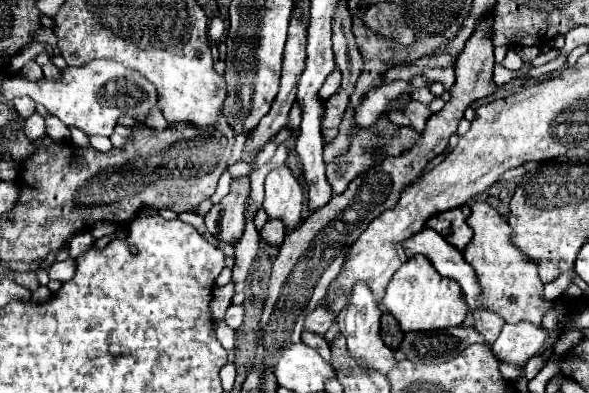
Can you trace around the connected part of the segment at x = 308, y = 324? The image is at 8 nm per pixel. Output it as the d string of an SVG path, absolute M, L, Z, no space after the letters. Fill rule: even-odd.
M320 305L306 317L304 329L312 331L312 333L318 333L318 335L324 335L328 331L328 327L334 325L334 323L336 323L336 319L334 319L332 311L326 305Z

